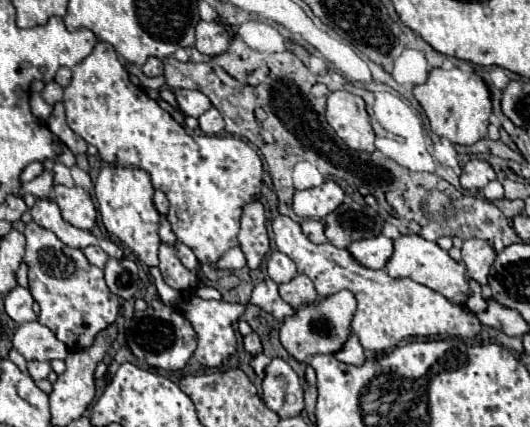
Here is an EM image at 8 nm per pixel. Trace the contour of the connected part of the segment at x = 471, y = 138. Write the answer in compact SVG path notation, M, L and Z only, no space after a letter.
M433 69L429 79L415 87L415 99L429 117L431 131L451 143L473 145L487 135L489 115L491 115L491 95L485 81L477 73L463 69Z

